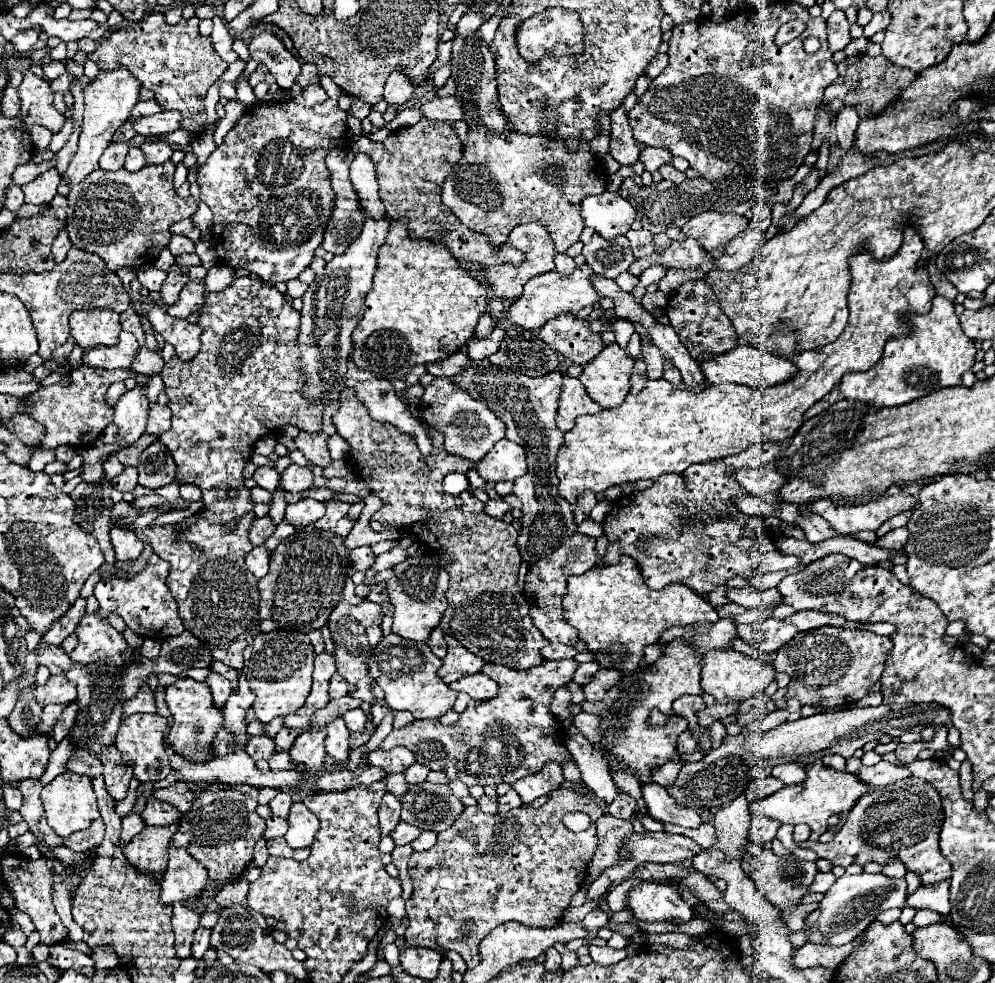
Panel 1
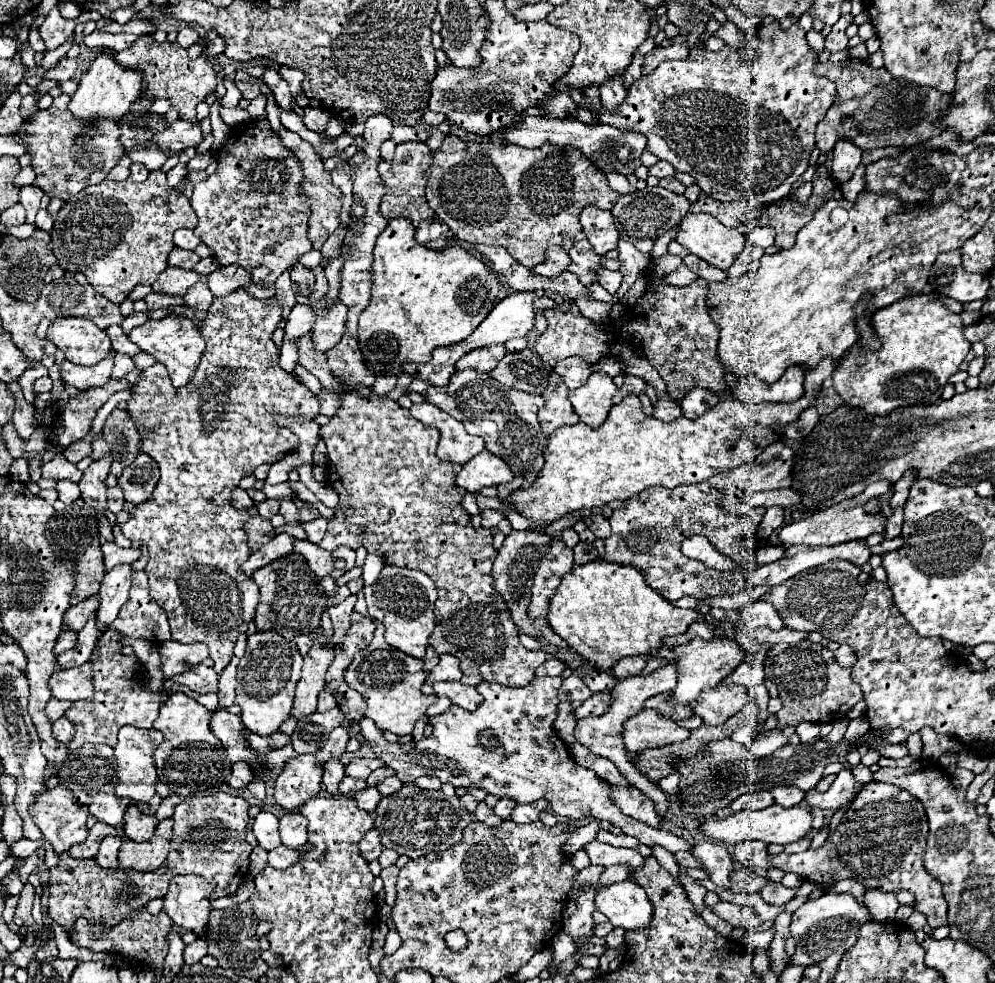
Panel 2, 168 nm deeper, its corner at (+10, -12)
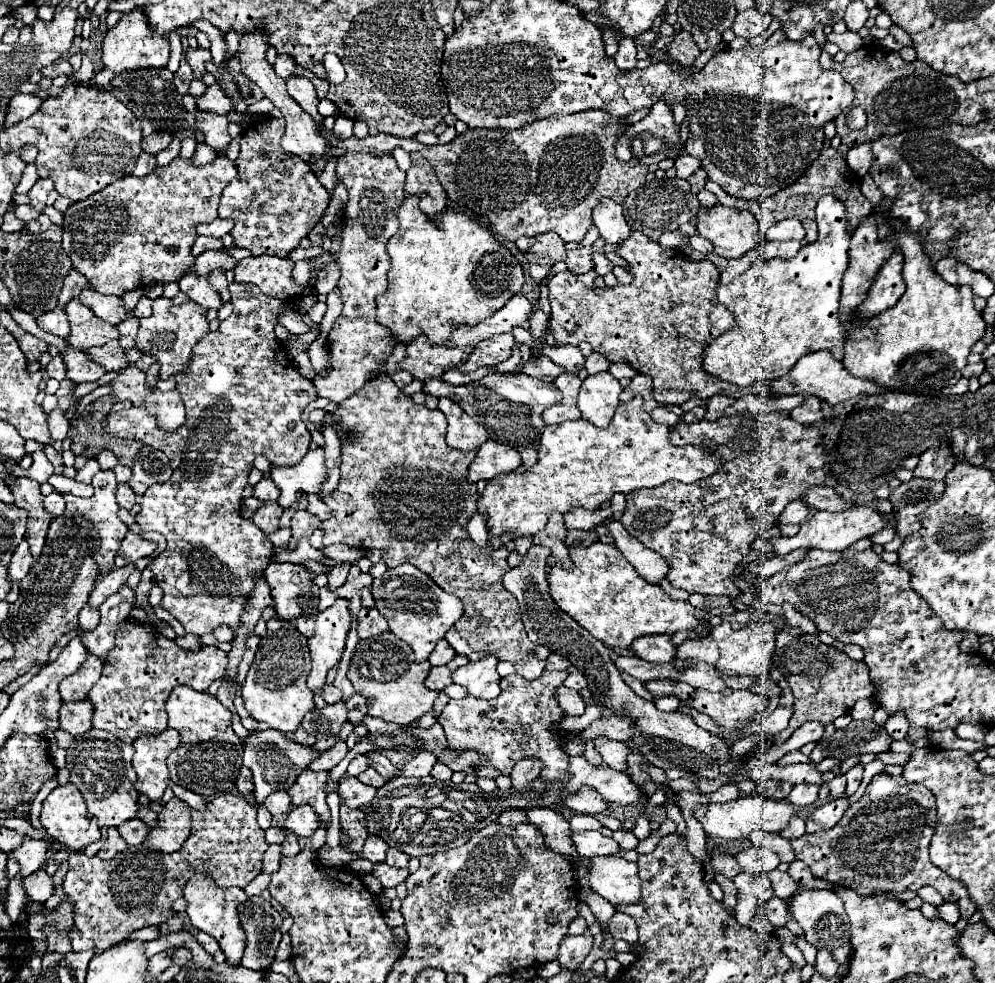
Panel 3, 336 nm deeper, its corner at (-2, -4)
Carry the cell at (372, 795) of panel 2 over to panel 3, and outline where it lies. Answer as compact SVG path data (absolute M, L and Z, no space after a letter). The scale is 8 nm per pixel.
M345 778L339 782L339 796L349 808L363 808L377 794L377 788L361 784L357 778Z

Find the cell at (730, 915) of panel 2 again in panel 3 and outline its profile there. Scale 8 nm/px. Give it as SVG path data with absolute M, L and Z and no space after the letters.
M771 898L765 906L759 908L761 914L767 916L767 920L775 926L775 928L783 928L789 920L789 910L787 910L787 904L781 900L781 898Z

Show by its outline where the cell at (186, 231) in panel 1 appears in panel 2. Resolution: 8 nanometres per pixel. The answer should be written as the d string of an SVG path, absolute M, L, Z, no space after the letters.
M177 230L175 236L173 236L173 242L175 246L179 248L185 248L185 250L195 250L195 246L201 242L193 230Z

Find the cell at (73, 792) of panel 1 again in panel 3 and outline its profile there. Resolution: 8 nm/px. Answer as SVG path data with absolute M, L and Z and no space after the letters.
M75 784L57 786L45 800L41 810L43 828L71 850L81 850L101 838L95 820L87 818L87 806Z

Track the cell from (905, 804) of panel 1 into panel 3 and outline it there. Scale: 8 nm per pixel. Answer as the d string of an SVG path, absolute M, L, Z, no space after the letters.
M877 774L865 788L865 794L849 806L835 828L821 836L795 838L791 844L797 860L803 860L817 878L851 888L859 896L933 886L945 902L959 904L961 918L971 918L977 908L967 894L967 886L953 880L929 860L929 842L935 832L935 822L935 796L925 786L909 784L901 776Z

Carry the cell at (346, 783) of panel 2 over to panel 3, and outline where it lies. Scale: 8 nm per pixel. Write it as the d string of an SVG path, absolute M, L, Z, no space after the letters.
M367 768L367 770L361 772L357 778L359 778L363 784L367 784L367 786L375 786L375 788L379 788L381 784L385 784L383 776L379 776L379 772L377 772L375 768Z

